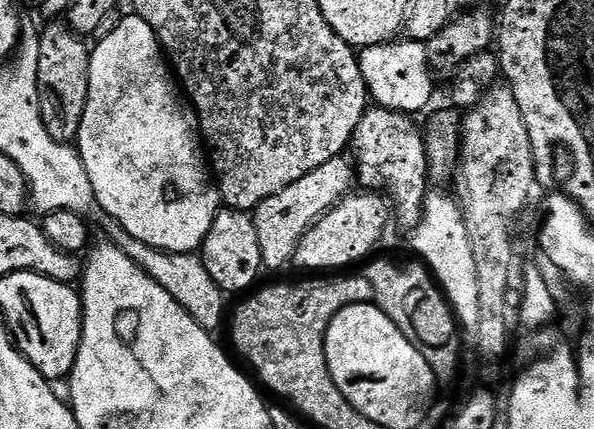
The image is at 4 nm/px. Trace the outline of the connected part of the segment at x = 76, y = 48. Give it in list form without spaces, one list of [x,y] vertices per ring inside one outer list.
[[[56,19],[40,33],[38,55],[38,103],[42,123],[56,141],[72,143],[79,138],[82,115],[86,111],[90,91],[90,49],[84,46],[85,38],[73,31],[72,26]]]

